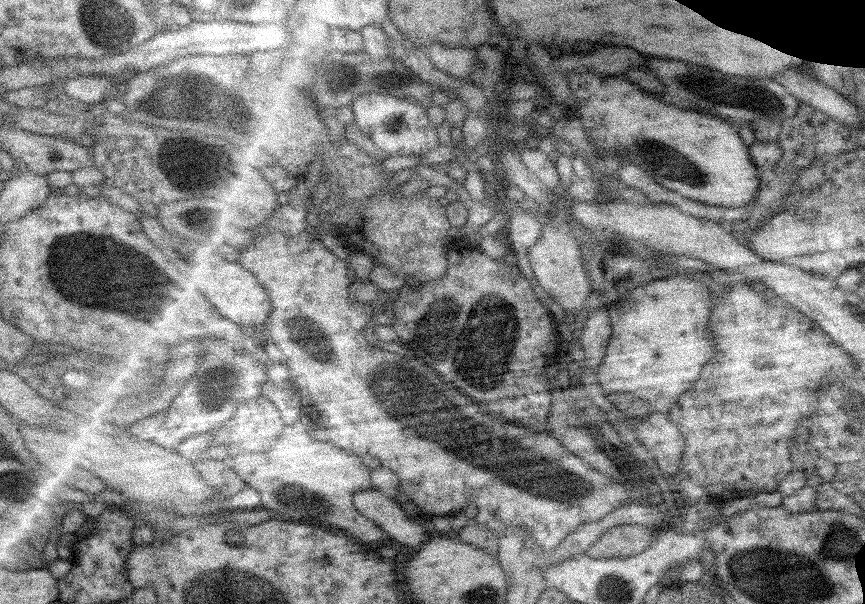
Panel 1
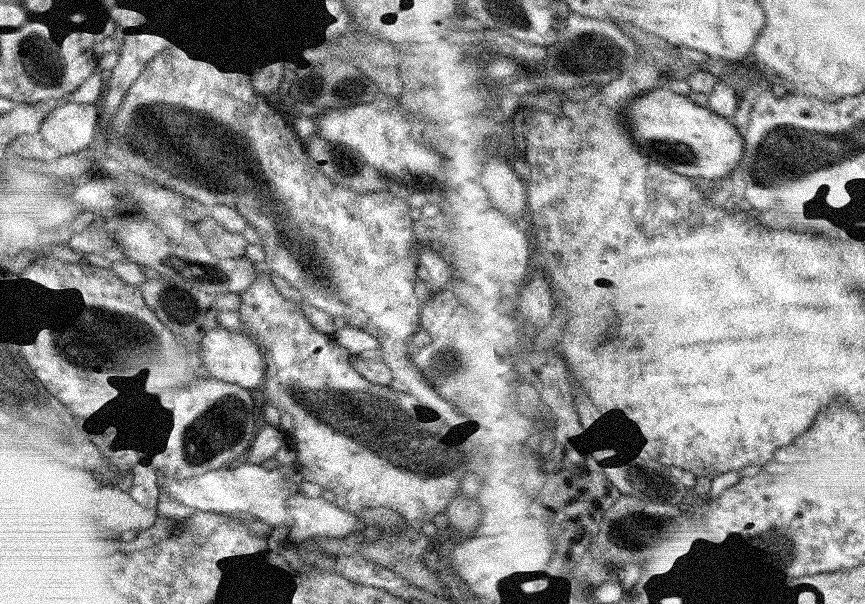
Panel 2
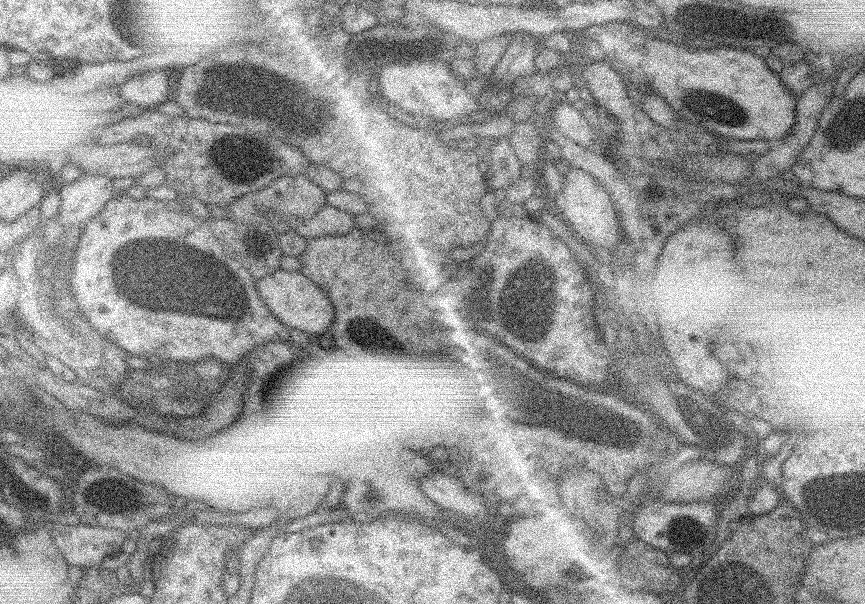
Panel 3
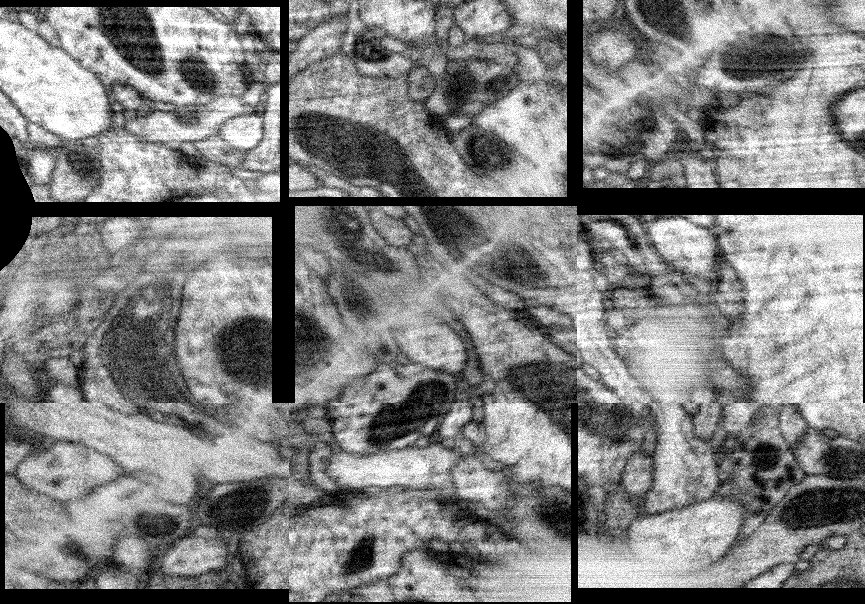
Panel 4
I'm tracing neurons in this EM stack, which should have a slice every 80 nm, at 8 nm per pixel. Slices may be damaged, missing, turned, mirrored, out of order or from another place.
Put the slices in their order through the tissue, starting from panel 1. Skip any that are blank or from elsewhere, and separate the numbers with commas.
1, 3, 2, 4

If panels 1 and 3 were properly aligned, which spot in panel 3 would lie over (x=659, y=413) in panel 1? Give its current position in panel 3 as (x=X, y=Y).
(x=714, y=350)

